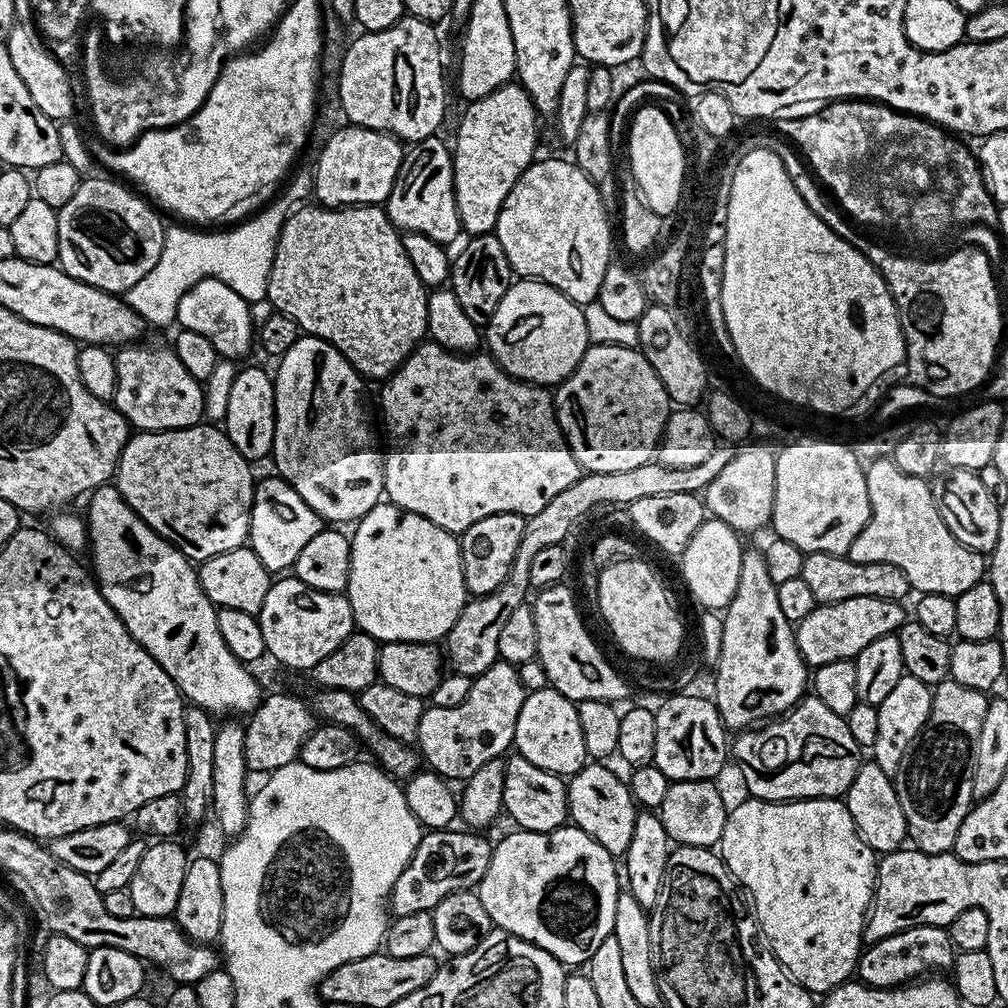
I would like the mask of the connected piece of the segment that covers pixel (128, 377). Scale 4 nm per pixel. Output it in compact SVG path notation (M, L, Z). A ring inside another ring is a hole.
M133 342L121 347L116 358L116 395L114 406L133 429L141 432L169 432L201 423L204 416L204 392L196 380L178 362L175 347Z

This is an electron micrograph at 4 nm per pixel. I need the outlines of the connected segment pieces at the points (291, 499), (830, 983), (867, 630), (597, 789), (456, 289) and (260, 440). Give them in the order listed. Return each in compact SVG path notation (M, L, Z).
M271 474L264 481L255 485L252 493L252 513L248 527L247 543L262 558L262 566L273 574L284 574L295 565L298 554L302 554L302 546L314 538L314 534L325 531L325 521L302 502L302 494L294 490L279 475Z
M744 798L736 809L733 807L729 811L718 855L733 877L738 878L739 887L750 897L767 947L771 948L792 979L813 994L827 994L845 983L851 972L853 975L857 971L878 856L858 834L854 818L850 818L850 810L843 799L769 802Z
M877 596L846 598L846 602L822 604L795 625L796 645L804 655L804 663L813 669L826 662L850 660L866 650L874 638L891 636L899 632L906 619L905 605L899 600L887 600Z
M585 763L583 770L567 781L568 814L571 823L594 838L611 856L623 857L634 834L638 805L632 799L632 789L603 763Z
M494 234L473 236L467 242L469 244L457 256L455 253L451 261L450 287L458 298L458 306L462 306L466 318L470 318L470 322L474 322L477 326L484 326L494 314L494 310L498 310L498 302L502 302L502 294L506 294L506 290L514 283L514 273L506 258L506 250L502 250L502 242L498 242Z
M244 368L232 380L232 385L228 388L228 397L224 400L224 424L222 423L222 431L228 435L230 442L234 442L234 446L238 450L238 454L242 454L242 458L246 458L250 462L256 460L267 461L272 455L272 447L274 446L274 430L276 429L276 385L273 377L268 376L260 368Z

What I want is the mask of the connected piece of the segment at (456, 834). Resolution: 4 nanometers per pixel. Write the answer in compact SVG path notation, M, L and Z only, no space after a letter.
M457 828L431 829L423 833L410 862L392 887L389 909L395 917L429 912L450 893L469 891L477 887L489 869L493 845L472 830Z

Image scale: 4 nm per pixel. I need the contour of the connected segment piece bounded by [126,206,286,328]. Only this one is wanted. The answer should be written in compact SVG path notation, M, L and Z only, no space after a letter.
M271 207L261 208L247 220L227 230L195 232L192 226L169 227L164 233L162 254L154 270L150 270L142 282L128 289L128 305L143 318L145 325L168 328L176 324L176 311L182 294L203 280L221 280L242 299L263 301L268 294L268 275L276 253L276 240L286 219L286 212Z

